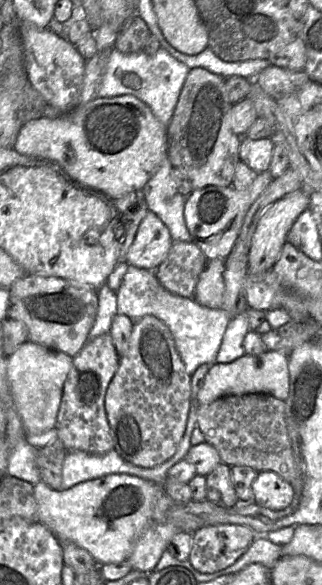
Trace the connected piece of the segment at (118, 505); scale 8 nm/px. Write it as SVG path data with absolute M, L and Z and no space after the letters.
M109 474L67 490L54 490L40 480L34 485L38 521L59 541L70 541L87 550L98 565L121 562L128 559L136 541L153 524L155 484L128 474Z

